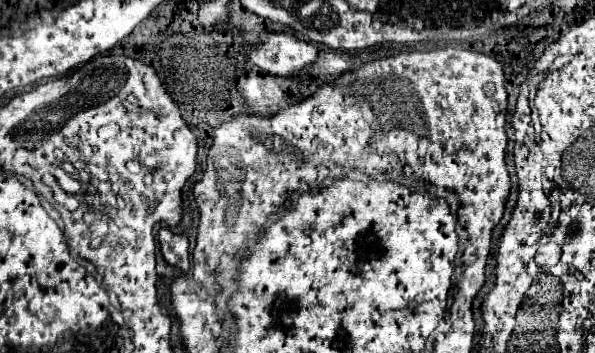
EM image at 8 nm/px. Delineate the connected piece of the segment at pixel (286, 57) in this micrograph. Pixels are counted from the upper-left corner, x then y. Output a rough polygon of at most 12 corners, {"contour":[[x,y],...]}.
{"contour":[[286,33],[262,35],[250,49],[260,69],[296,77],[318,49]]}

